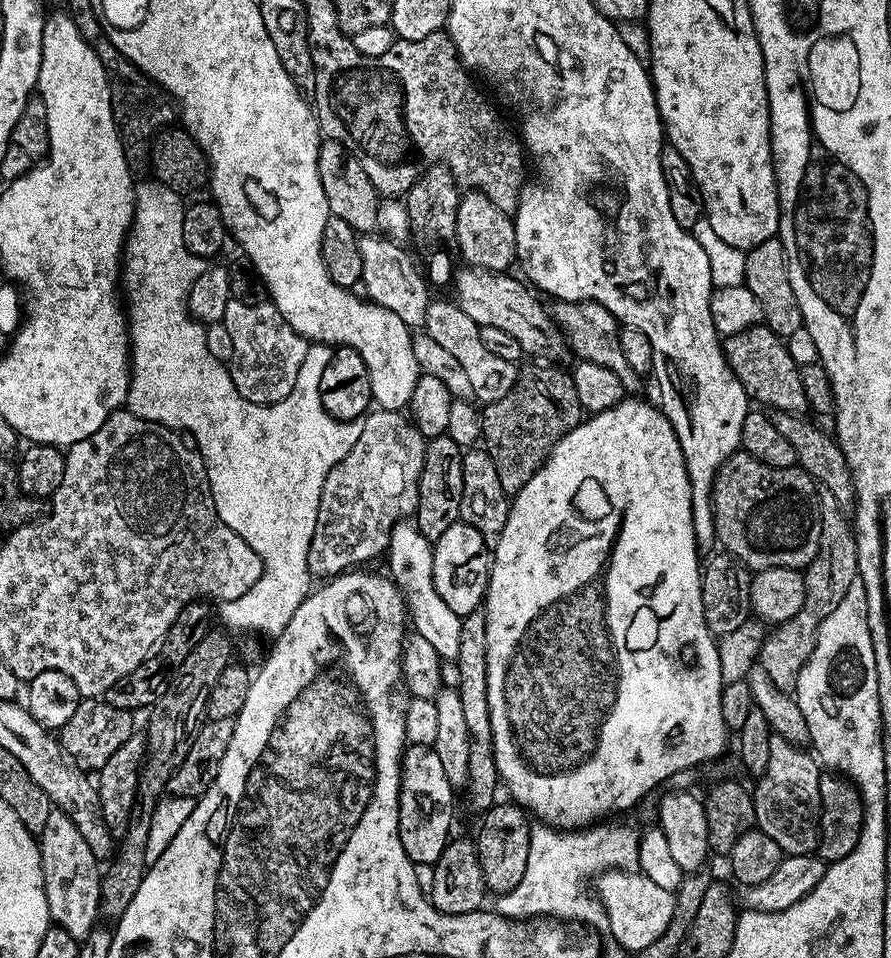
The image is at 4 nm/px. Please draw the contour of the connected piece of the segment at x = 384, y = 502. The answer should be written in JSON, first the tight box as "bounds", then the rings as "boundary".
{"bounds":[305,408,426,580],"boundary":[[[381,408],[369,411],[363,417],[361,437],[350,448],[350,453],[330,470],[323,483],[322,498],[319,499],[318,521],[315,522],[314,537],[305,552],[305,569],[318,580],[329,580],[349,571],[387,551],[390,534],[398,521],[409,519],[416,510],[418,498],[417,482],[421,478],[422,462],[425,460],[426,438],[415,423],[401,411],[386,411]]]}

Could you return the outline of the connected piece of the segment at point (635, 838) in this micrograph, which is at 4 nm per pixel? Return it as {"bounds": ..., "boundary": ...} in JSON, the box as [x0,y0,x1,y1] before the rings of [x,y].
{"bounds":[494,822,640,936],"boundary":[[[536,822],[530,826],[531,834],[530,834],[530,849],[529,849],[529,857],[526,860],[526,871],[522,874],[522,879],[518,882],[518,885],[514,886],[514,890],[508,891],[505,893],[501,893],[495,900],[497,900],[496,904],[494,904],[495,911],[500,913],[500,915],[507,917],[508,919],[517,919],[517,920],[525,920],[524,918],[528,918],[530,916],[534,916],[533,918],[559,918],[566,922],[578,923],[582,926],[588,927],[596,932],[597,935],[606,936],[610,934],[610,920],[609,916],[605,912],[605,907],[602,906],[600,900],[597,897],[594,897],[590,892],[589,894],[586,892],[586,886],[590,884],[590,881],[601,874],[602,872],[609,870],[617,870],[617,871],[625,871],[627,873],[635,872],[640,867],[640,837],[639,831],[635,831],[632,828],[624,828],[622,826],[614,826],[609,828],[608,823],[604,822],[601,824],[591,825],[590,827],[583,829],[571,829],[571,830],[561,830],[555,828],[553,825],[550,825],[545,822]]]}

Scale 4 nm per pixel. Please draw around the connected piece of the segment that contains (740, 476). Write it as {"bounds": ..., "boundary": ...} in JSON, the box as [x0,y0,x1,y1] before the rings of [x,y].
{"bounds":[712,450,820,570],"boundary":[[[737,450],[722,462],[712,487],[712,513],[719,547],[750,570],[807,569],[820,546],[818,485],[803,468],[775,468]]]}

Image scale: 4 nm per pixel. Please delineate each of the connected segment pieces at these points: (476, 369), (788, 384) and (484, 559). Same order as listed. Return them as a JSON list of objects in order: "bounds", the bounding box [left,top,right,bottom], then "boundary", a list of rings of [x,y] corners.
[{"bounds":[424,299,520,405],"boundary":[[[433,299],[429,303],[424,328],[428,336],[434,338],[434,342],[439,342],[461,364],[462,371],[470,377],[472,395],[481,405],[498,402],[498,398],[506,398],[506,394],[514,390],[516,379],[520,377],[517,362],[507,361],[497,354],[492,354],[482,342],[480,325],[474,322],[474,318],[469,318],[451,299]]]},{"bounds":[723,326,809,414],"boundary":[[[768,326],[749,328],[747,332],[739,332],[723,341],[724,357],[734,370],[738,382],[746,390],[746,394],[757,405],[768,410],[804,414],[809,411],[806,402],[806,390],[802,390],[800,377],[801,365],[790,358],[787,343]]]},{"bounds":[432,522,490,618],"boundary":[[[457,522],[434,542],[432,550],[434,562],[434,586],[438,594],[461,618],[469,616],[481,607],[486,596],[486,585],[490,571],[489,541],[474,526]]]}]

